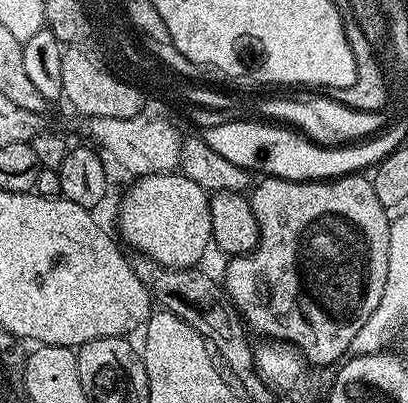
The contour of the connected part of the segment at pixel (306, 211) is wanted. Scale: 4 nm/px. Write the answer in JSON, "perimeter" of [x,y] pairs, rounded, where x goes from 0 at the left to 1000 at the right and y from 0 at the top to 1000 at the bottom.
{"perimeter":[[[882,429],[838,434],[801,449],[738,449],[674,439],[647,439],[640,447],[640,454],[635,447],[613,474],[613,501],[637,571],[637,603],[627,610],[625,623],[556,645],[559,665],[549,672],[549,692],[544,690],[549,730],[588,774],[588,789],[598,794],[600,804],[620,824],[627,819],[637,836],[689,841],[694,851],[718,851],[745,878],[757,903],[775,908],[777,901],[784,911],[804,911],[811,901],[831,903],[860,873],[863,849],[877,816],[887,816],[887,806],[897,806],[897,797],[907,797],[907,777],[917,777],[917,767],[926,767],[926,757],[936,747],[936,717],[946,717],[956,568],[961,566],[953,526],[936,509],[936,499],[926,499],[926,479],[917,479],[909,442]]]}

